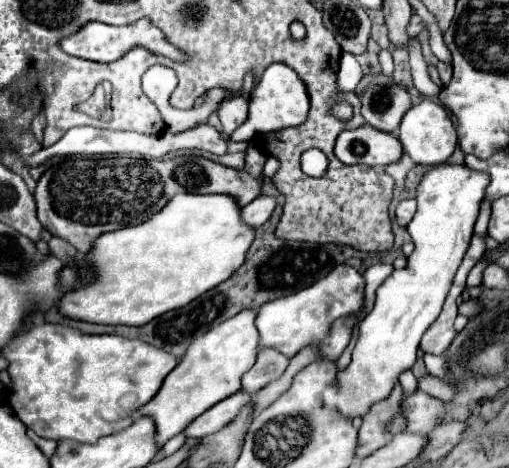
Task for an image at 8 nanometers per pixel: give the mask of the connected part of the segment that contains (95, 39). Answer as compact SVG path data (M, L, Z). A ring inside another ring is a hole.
M140 19L140 21L136 21L132 25L126 25L126 27L114 27L114 25L90 21L86 25L82 25L76 33L64 37L60 41L60 47L62 47L64 53L76 55L76 57L84 57L84 59L90 59L90 61L100 61L100 63L116 61L122 55L126 55L132 47L146 47L146 49L154 51L156 55L172 57L174 61L184 61L186 59L186 53L180 51L178 47L172 47L172 43L166 41L164 33L150 19Z

